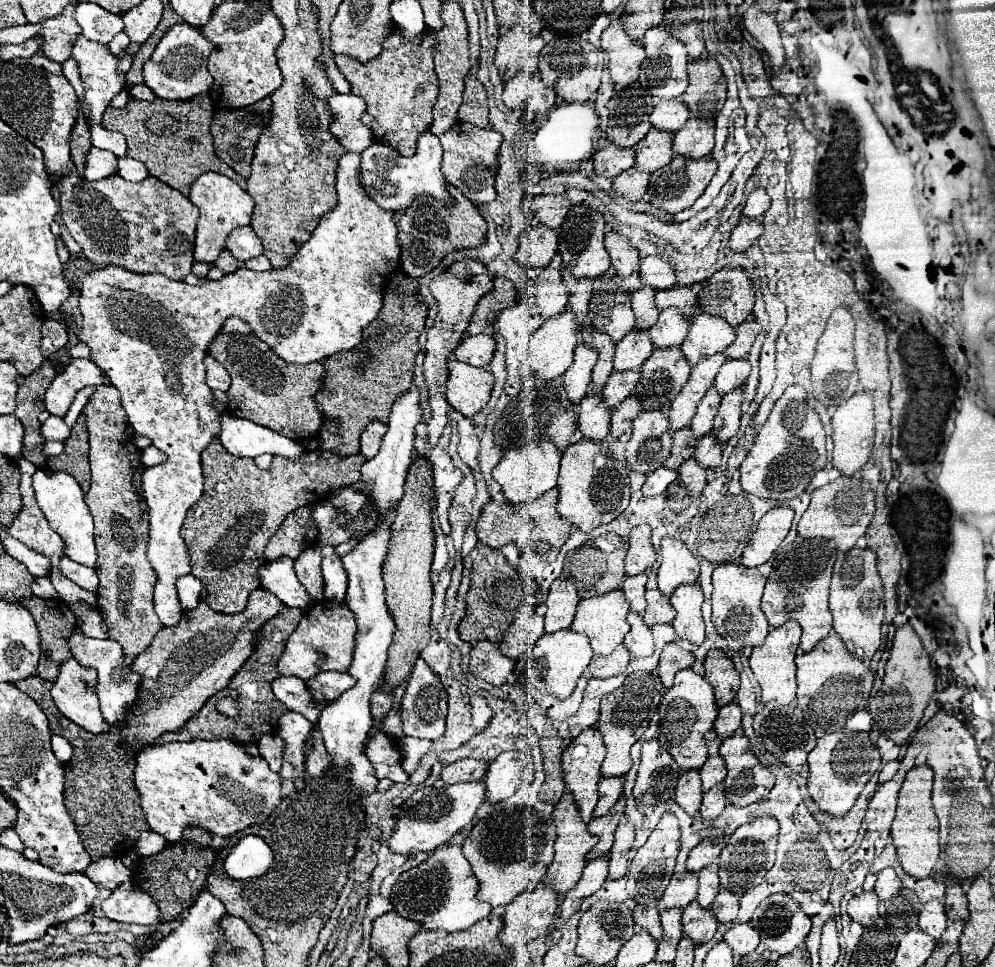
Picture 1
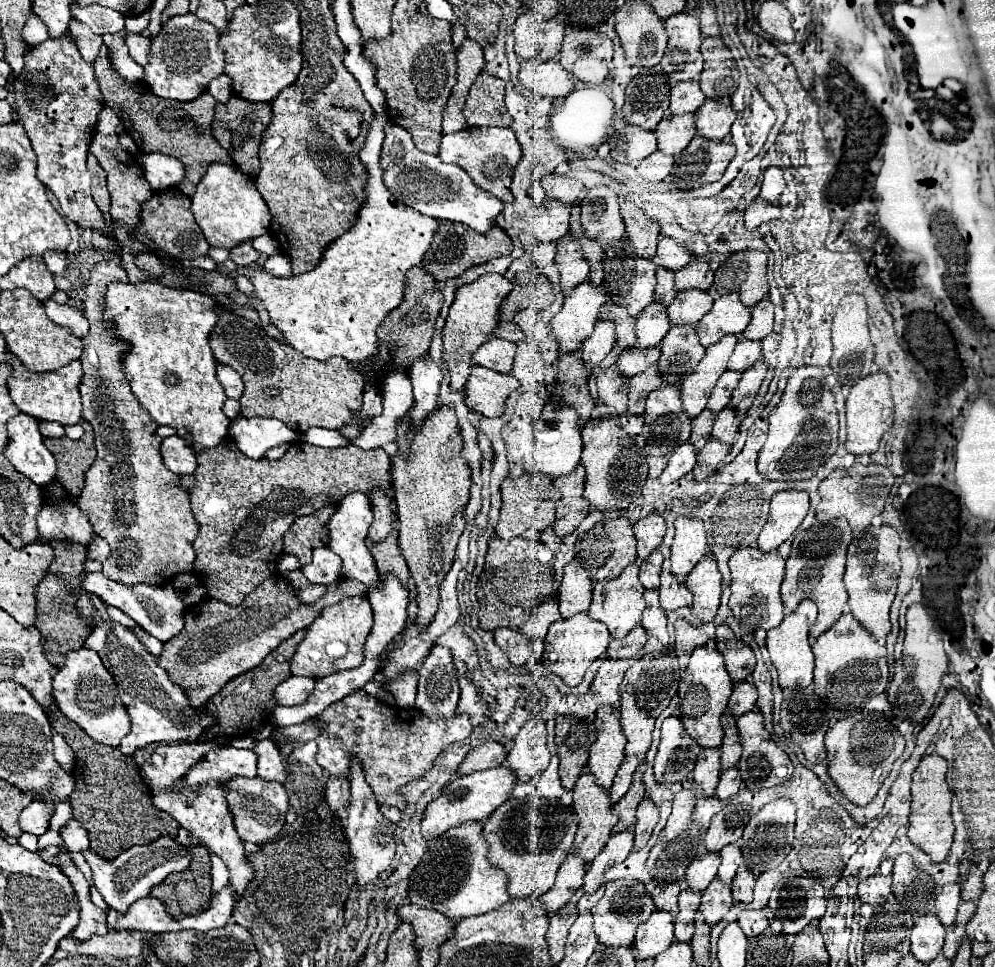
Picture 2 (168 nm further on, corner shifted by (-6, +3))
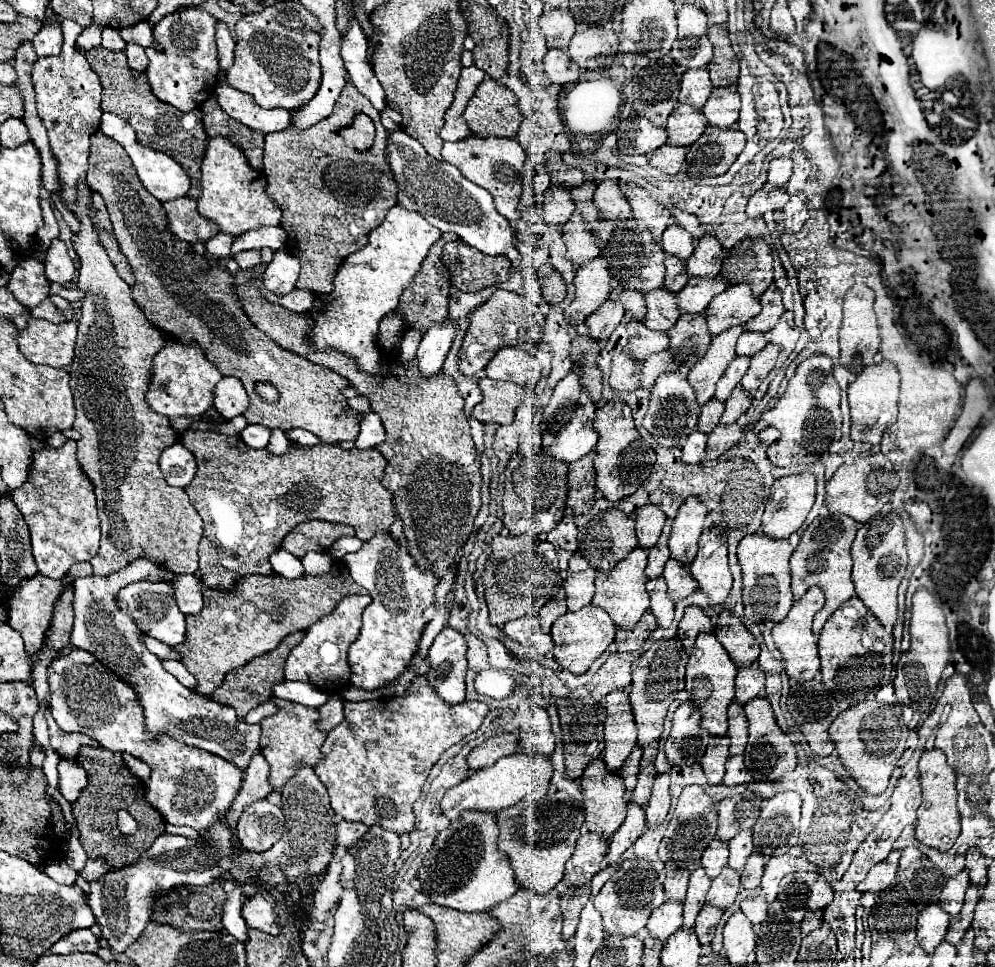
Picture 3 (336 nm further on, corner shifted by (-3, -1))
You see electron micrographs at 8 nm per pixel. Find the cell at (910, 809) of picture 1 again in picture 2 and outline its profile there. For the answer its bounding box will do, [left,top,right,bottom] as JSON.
[909,754,953,862]

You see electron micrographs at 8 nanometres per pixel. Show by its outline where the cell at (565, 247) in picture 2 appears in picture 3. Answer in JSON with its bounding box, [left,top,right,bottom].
[562,212,600,268]

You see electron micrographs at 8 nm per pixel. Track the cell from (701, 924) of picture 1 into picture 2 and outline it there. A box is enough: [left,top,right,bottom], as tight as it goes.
[699,878,733,924]

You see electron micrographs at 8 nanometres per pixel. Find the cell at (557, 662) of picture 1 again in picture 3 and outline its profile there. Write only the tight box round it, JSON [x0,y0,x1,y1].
[552,606,616,676]

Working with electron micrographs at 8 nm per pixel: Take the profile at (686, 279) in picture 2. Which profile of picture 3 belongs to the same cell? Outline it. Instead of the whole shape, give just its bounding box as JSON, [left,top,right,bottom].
[686,234,724,278]

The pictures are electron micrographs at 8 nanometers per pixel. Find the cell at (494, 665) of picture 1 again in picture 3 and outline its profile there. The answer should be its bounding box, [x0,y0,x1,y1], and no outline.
[502,616,554,654]

